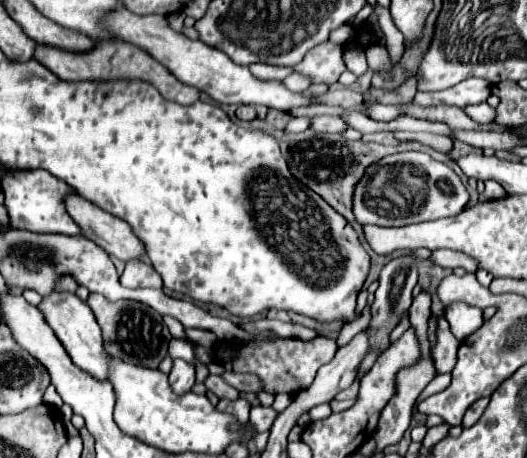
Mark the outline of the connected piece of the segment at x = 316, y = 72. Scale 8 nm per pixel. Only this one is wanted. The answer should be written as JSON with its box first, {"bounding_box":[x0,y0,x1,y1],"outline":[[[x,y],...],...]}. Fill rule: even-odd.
{"bounding_box":[292,41,346,85],"outline":[[[324,41],[314,49],[310,49],[304,55],[304,59],[296,67],[292,67],[292,71],[306,75],[312,83],[332,85],[338,81],[340,73],[346,71],[344,49],[346,49],[344,45]]]}

